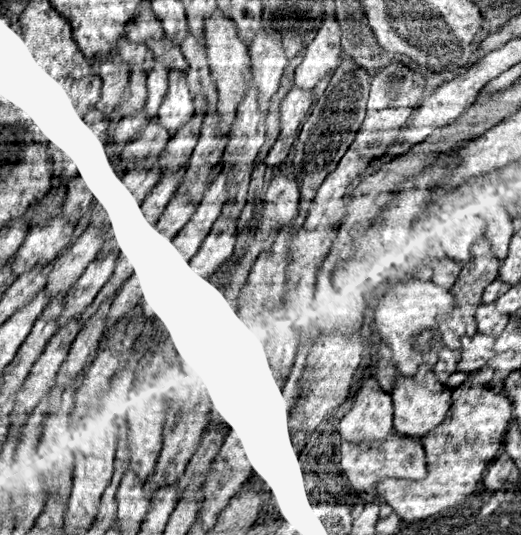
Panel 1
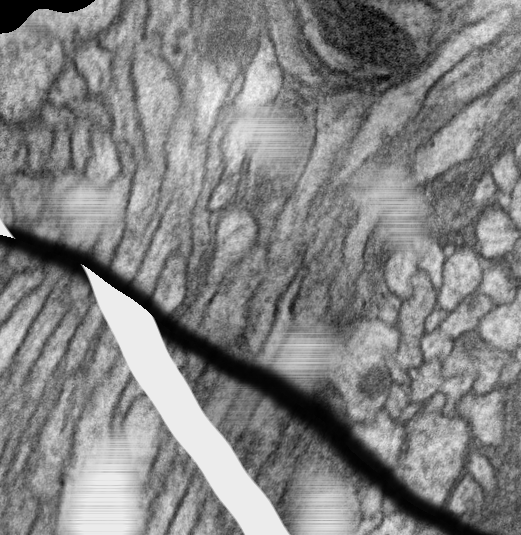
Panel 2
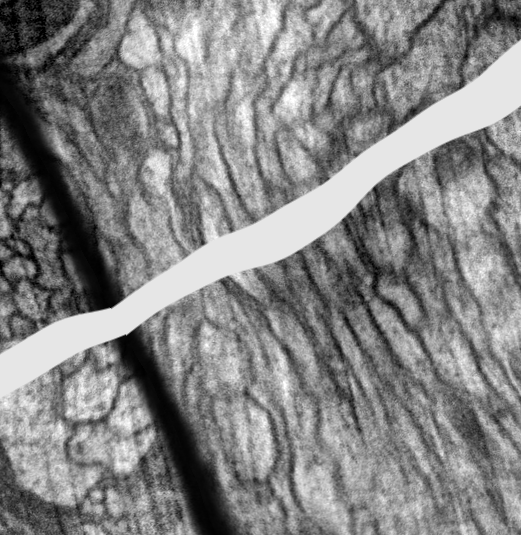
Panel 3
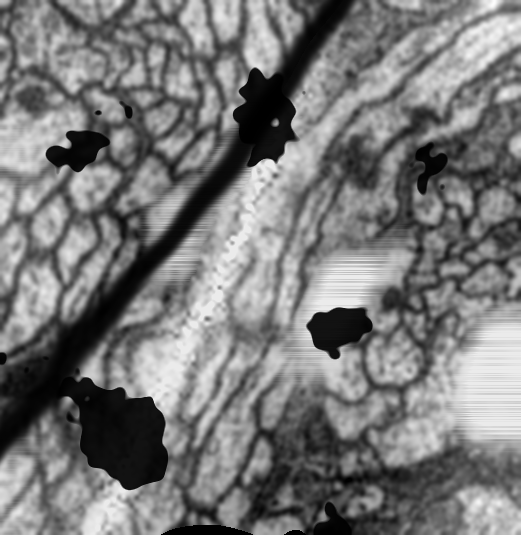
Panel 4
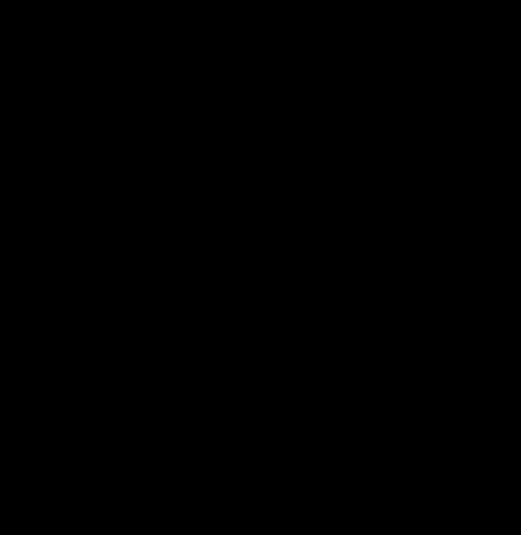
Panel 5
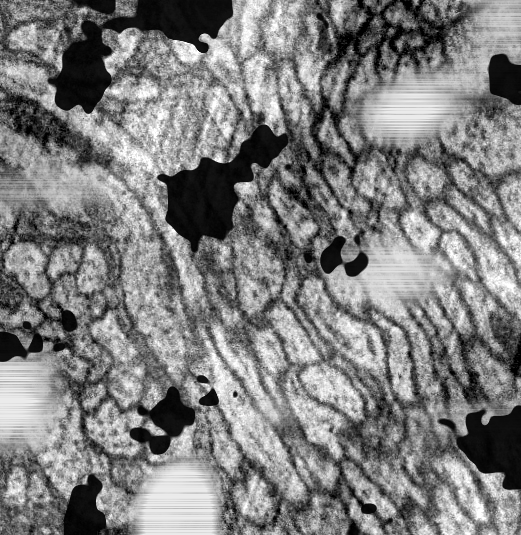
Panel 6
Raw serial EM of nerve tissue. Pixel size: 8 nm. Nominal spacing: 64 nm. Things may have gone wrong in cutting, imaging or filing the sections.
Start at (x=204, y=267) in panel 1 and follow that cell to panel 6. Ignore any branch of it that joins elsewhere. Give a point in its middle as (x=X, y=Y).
(x=300, y=225)

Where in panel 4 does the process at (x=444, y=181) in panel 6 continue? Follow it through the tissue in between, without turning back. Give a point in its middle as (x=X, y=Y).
(x=90, y=185)

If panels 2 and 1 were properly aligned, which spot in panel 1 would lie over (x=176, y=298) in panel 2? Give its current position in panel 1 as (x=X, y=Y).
(x=227, y=247)

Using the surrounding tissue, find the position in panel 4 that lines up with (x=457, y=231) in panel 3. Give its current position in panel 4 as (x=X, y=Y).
(x=16, y=179)

